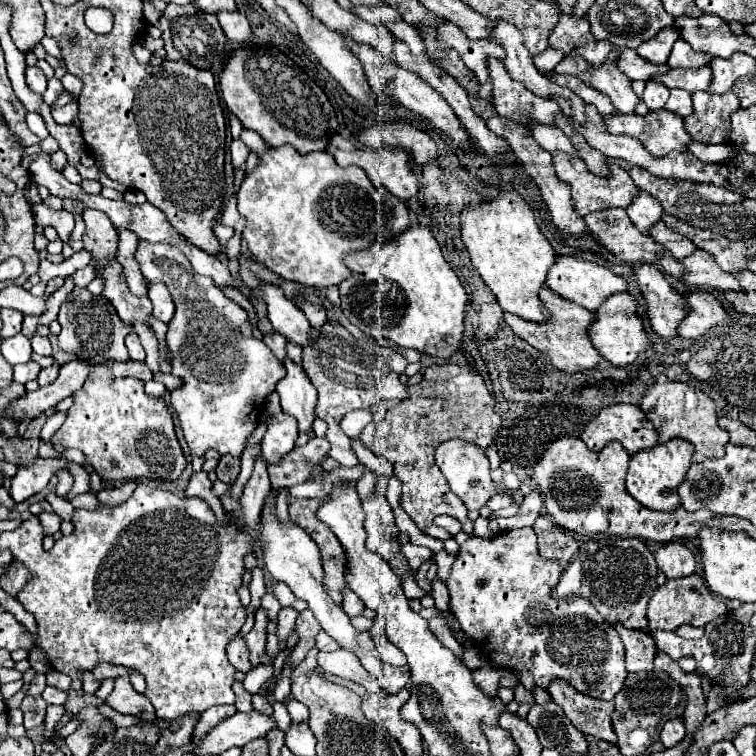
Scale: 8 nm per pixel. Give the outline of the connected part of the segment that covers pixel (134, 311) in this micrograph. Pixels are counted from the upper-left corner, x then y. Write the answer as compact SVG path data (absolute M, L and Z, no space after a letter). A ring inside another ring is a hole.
M94 259L94 267L96 267L96 277L104 279L102 295L112 303L112 307L116 307L120 319L124 319L124 323L128 325L142 321L146 327L152 327L150 325L152 303L148 297L136 297L128 291L120 263L116 259L108 259L106 263Z

